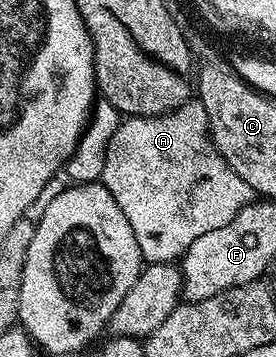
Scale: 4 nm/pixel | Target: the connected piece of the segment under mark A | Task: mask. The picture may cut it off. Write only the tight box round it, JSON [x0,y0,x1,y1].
[136,99,255,265]

